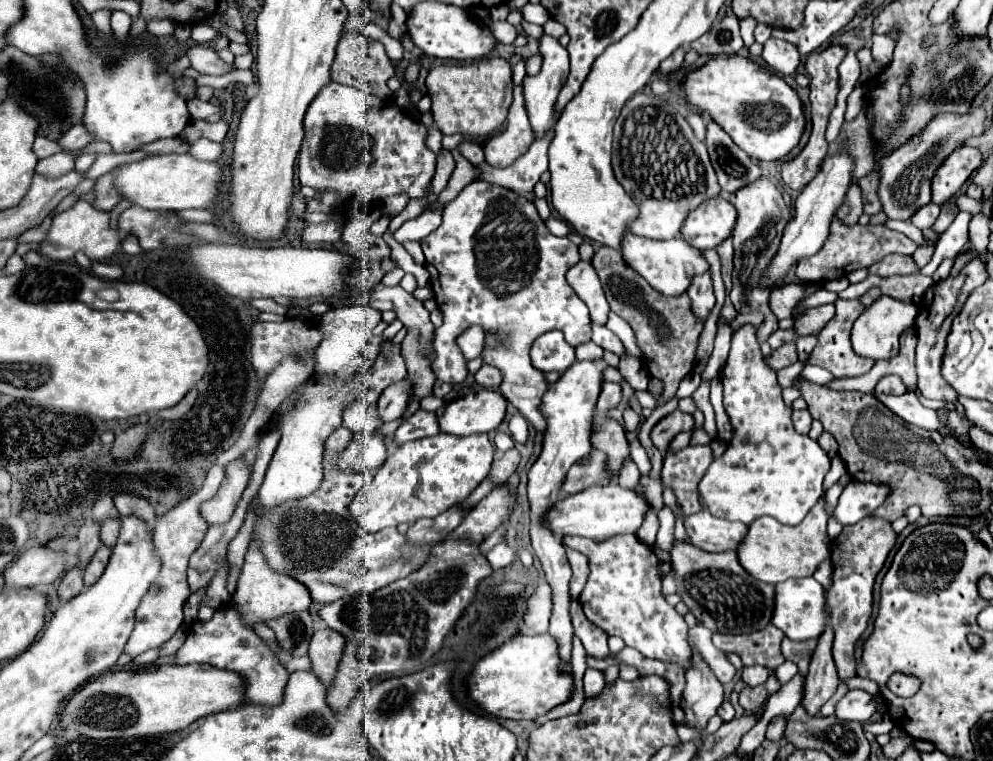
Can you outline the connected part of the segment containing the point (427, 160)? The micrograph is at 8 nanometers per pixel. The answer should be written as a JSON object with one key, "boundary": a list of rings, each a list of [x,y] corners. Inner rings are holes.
{"boundary":[[[335,81],[323,87],[305,113],[303,129],[305,139],[299,151],[301,185],[309,185],[313,189],[333,189],[343,203],[348,201],[350,205],[354,192],[366,193],[366,198],[375,201],[397,193],[405,193],[411,199],[425,197],[427,187],[435,175],[437,159],[425,145],[425,125],[403,113],[403,109],[399,109],[395,103],[387,103],[355,87],[347,87]]]}

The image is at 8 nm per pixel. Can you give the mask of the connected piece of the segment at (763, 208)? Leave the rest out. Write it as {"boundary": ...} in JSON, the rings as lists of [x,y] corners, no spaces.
{"boundary":[[[761,177],[759,181],[739,189],[731,195],[731,203],[739,209],[739,221],[733,229],[733,245],[735,245],[735,269],[733,269],[733,289],[729,293],[737,313],[763,313],[765,321],[757,329],[759,343],[767,341],[771,333],[777,331],[777,317],[771,313],[767,305],[769,289],[759,289],[759,277],[763,277],[763,269],[767,269],[767,261],[775,257],[775,249],[779,249],[779,241],[783,237],[783,229],[791,219],[791,213],[777,191],[777,187],[767,179]]]}

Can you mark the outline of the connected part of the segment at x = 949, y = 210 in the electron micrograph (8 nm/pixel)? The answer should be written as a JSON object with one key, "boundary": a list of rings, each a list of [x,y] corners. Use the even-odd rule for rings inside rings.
{"boundary":[[[951,199],[951,201],[947,201],[945,205],[941,205],[941,215],[937,217],[937,221],[933,223],[933,231],[937,233],[937,235],[941,235],[951,223],[953,223],[953,219],[957,217],[957,213],[959,213],[959,207],[957,207],[957,203],[955,203],[955,199]]]}

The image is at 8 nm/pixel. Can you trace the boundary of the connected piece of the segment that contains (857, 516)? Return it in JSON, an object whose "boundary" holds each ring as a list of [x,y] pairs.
{"boundary":[[[849,481],[835,507],[835,519],[842,525],[852,525],[870,515],[885,501],[889,491],[883,485],[867,485]]]}

